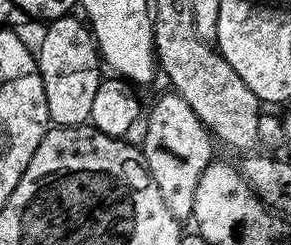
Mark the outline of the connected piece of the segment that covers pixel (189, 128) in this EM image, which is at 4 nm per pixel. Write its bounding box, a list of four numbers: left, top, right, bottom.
[141,93,213,221]

